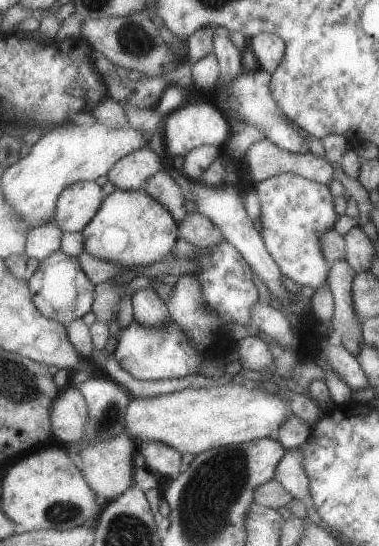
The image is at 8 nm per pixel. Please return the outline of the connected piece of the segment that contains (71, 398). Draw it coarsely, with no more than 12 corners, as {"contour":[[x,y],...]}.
{"contour":[[65,388],[51,407],[52,434],[83,439],[89,410],[80,389]]}

